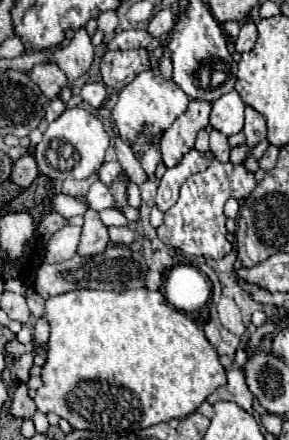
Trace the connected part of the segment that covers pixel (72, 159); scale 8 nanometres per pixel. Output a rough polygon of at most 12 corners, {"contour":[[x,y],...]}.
{"contour":[[67,108],[35,146],[53,180],[85,180],[111,138],[89,110]]}

